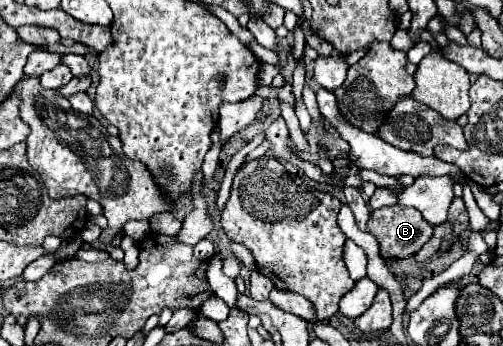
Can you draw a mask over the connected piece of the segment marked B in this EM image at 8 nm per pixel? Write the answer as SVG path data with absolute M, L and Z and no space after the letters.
M389 205L371 213L369 231L377 237L381 257L415 255L431 237L433 227L413 207Z

